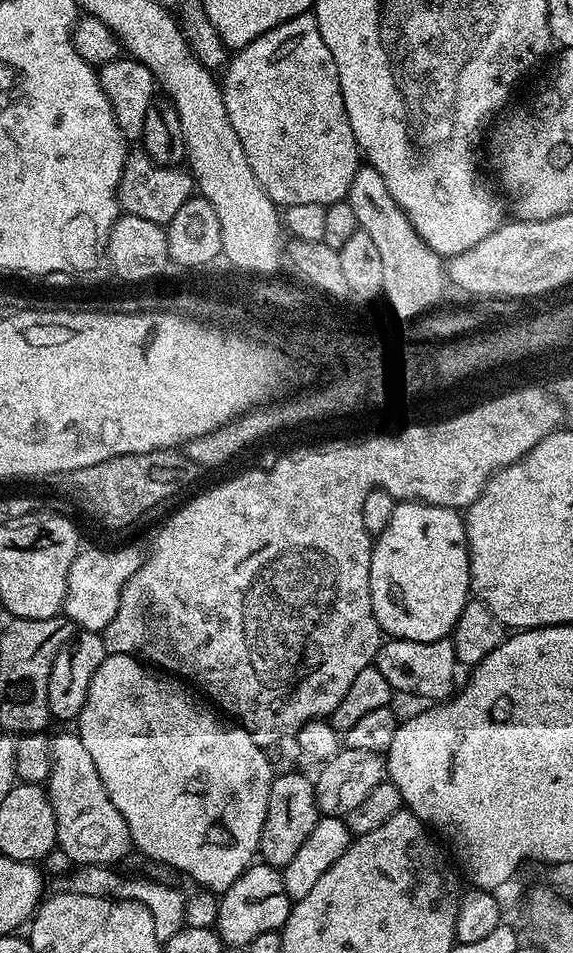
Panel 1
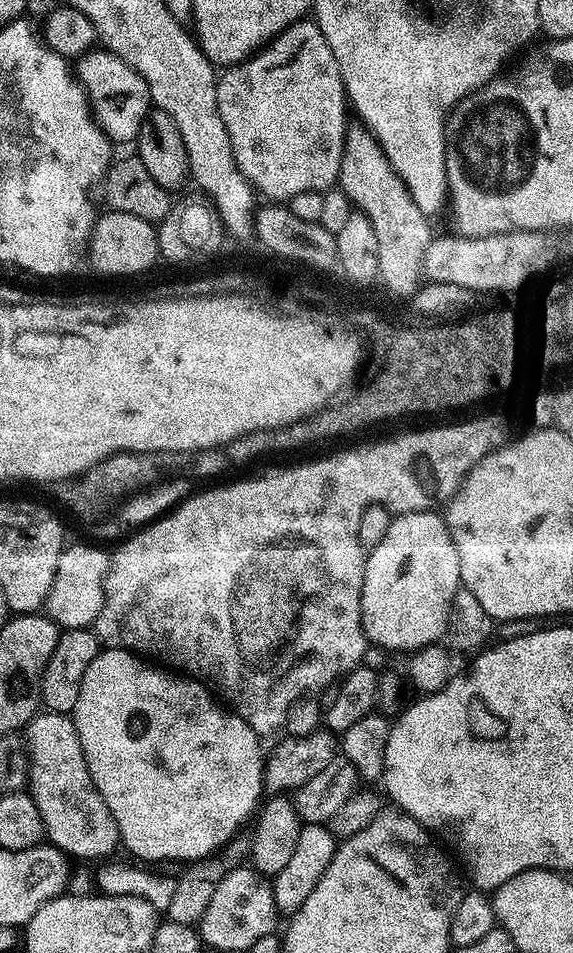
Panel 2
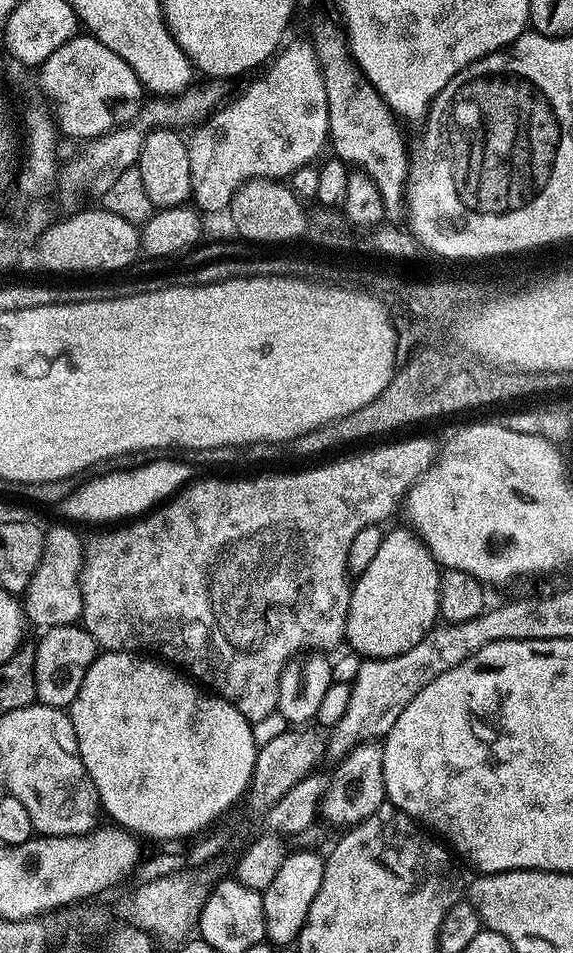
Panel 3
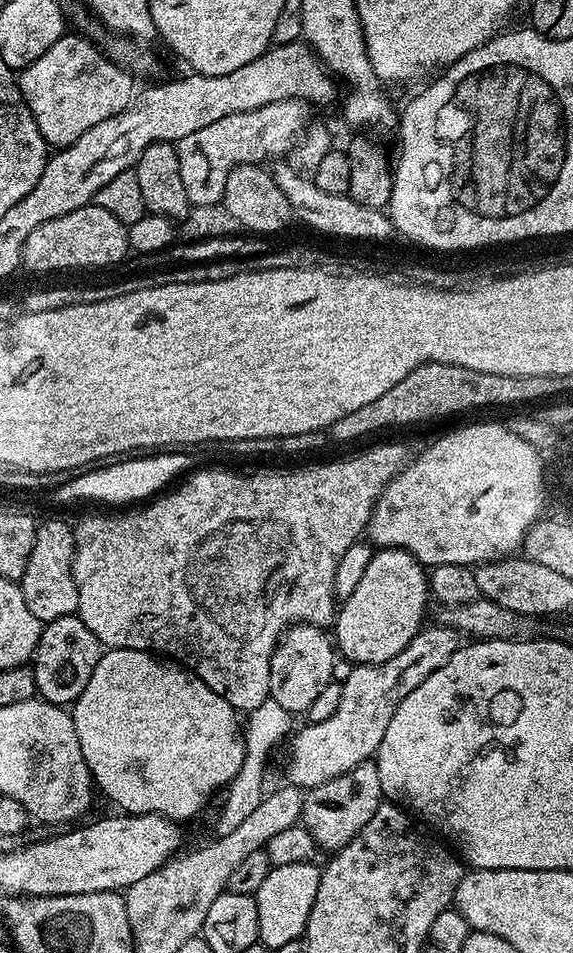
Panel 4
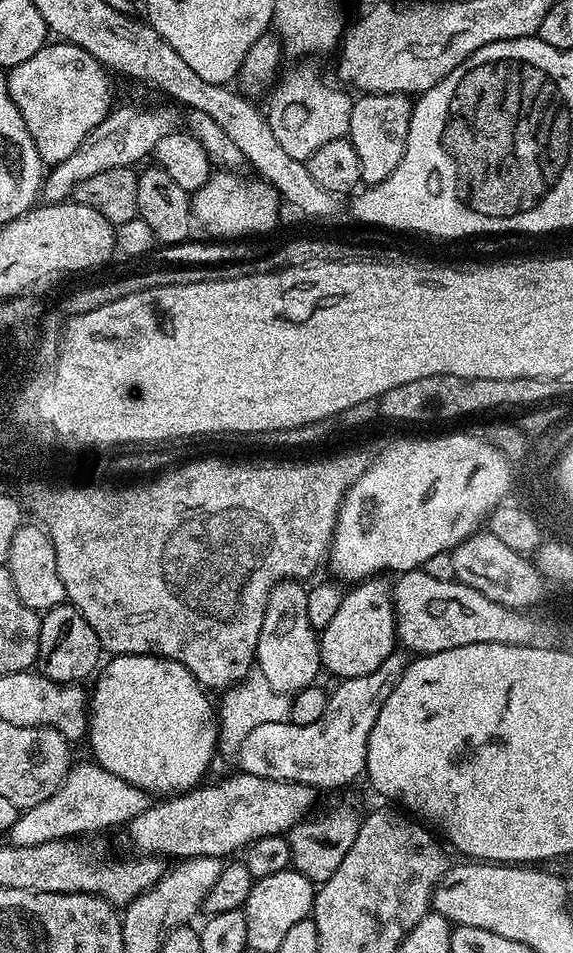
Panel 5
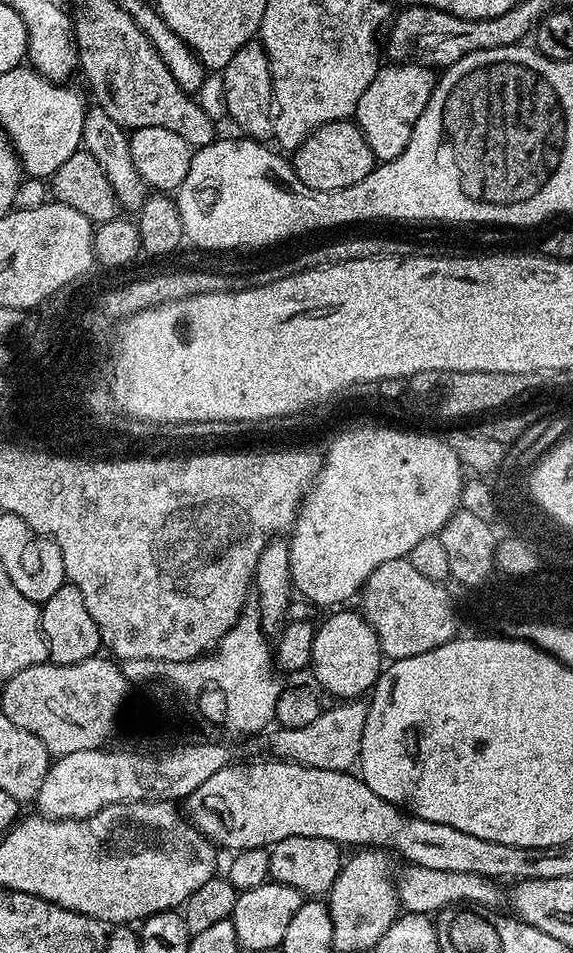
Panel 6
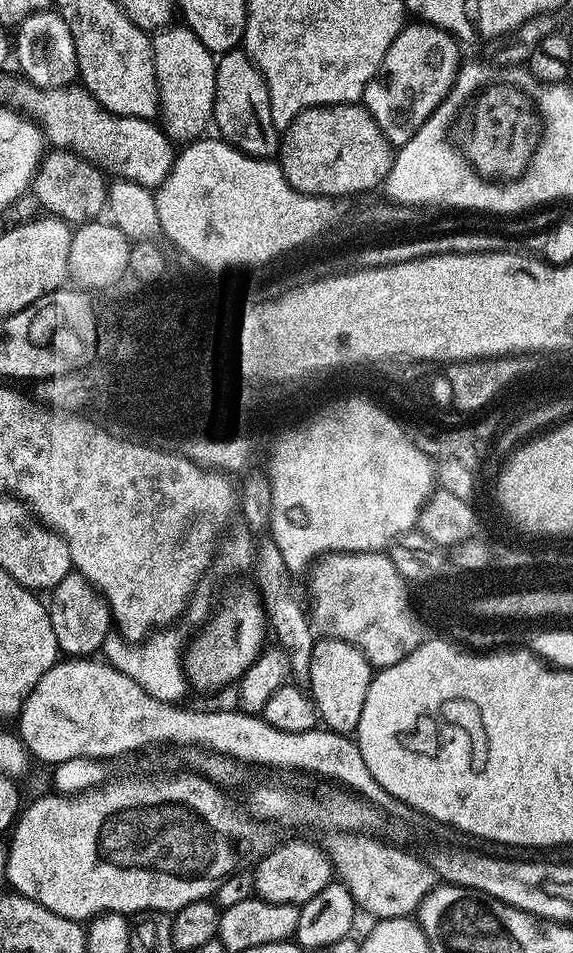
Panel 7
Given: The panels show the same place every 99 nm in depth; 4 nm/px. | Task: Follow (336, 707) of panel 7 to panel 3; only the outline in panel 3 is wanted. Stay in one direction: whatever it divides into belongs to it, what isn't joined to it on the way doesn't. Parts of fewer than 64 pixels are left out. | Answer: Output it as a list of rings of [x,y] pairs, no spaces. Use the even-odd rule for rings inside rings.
[[[411,527],[385,531],[378,554],[371,560],[370,566],[366,566],[366,570],[358,573],[352,584],[350,610],[344,631],[347,647],[352,647],[360,658],[381,660],[406,654],[406,650],[418,646],[418,642],[422,642],[428,631],[438,624],[441,575],[441,565],[437,564],[430,549]]]

